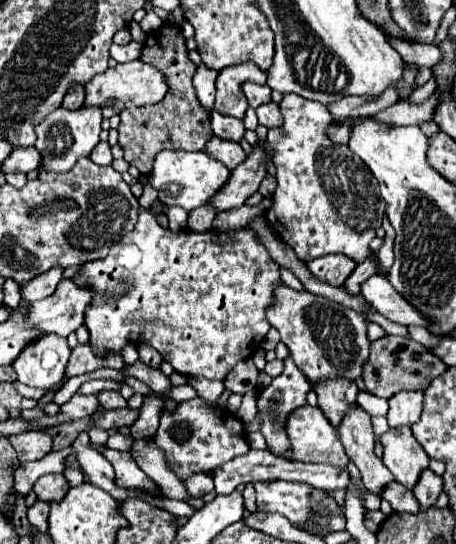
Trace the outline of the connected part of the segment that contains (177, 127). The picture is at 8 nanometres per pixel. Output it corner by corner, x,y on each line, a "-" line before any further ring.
164,23
158,31
148,33
142,53
140,53
140,61
150,63
158,71
162,71
168,83
168,93
158,105
134,107
134,109
120,113
122,121
120,121
118,131
120,131
120,145
124,147
124,159
130,165
134,165
140,173
150,175
152,161
158,151
164,151
164,149
202,151
214,133
210,129
212,111
200,105
194,85
192,85
196,65
188,57
186,39
178,25

